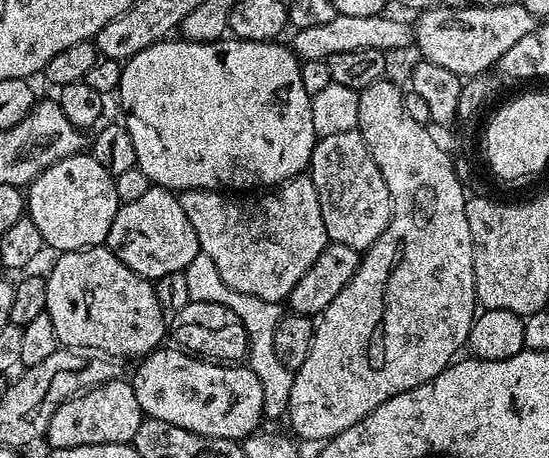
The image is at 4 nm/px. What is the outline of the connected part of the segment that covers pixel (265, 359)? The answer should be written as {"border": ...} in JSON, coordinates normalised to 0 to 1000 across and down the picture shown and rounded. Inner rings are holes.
{"border":[[[366,550],[342,576],[335,598],[341,609],[346,657],[392,659],[395,666],[413,668],[437,694],[439,707],[446,716],[450,740],[448,795],[474,828],[475,849],[481,852],[479,906],[486,915],[506,913],[512,906],[515,910],[526,893],[536,812],[517,799],[501,773],[499,725],[517,688],[517,677],[512,677],[515,672],[512,662],[481,659],[474,651],[426,638],[401,607],[393,581],[386,574],[386,563]]]}

